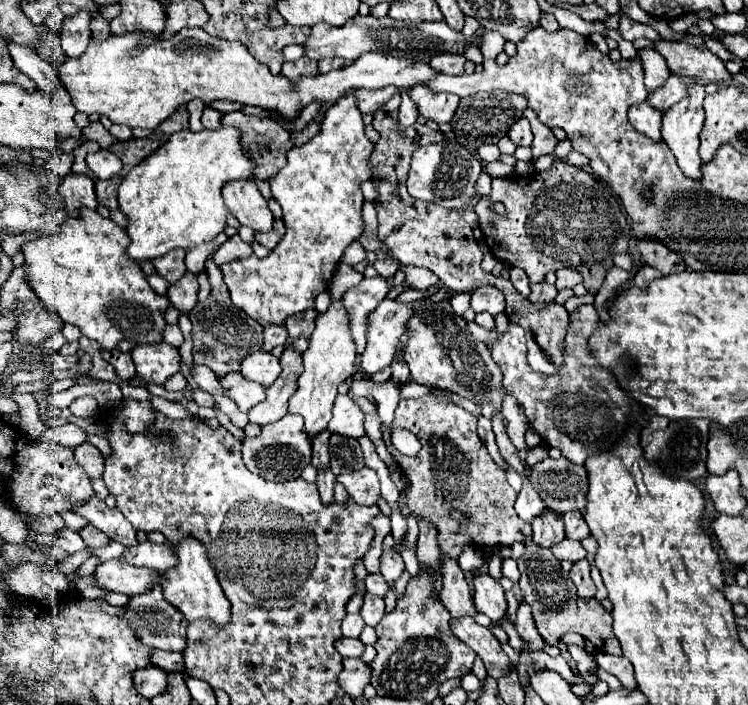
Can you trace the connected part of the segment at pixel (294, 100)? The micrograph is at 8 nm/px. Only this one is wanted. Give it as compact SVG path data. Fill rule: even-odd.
M137 28L125 35L112 34L107 42L101 44L91 40L81 58L67 60L57 68L63 86L69 90L73 106L79 112L105 114L115 124L155 130L179 106L199 98L205 104L229 100L275 110L285 118L297 118L311 102L335 104L341 96L359 88L383 88L389 84L395 84L397 88L415 86L427 82L435 74L429 64L369 52L341 70L289 80L283 74L271 74L271 70L255 60L241 42L213 38L201 28L183 28L173 38L155 39L153 44L139 48L143 35L152 34ZM140 49L139 56L131 58L131 52Z

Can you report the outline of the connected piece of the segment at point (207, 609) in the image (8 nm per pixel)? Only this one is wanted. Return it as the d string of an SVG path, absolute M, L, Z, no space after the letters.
M185 538L181 540L181 546L175 548L175 554L179 558L179 564L173 570L165 572L165 580L161 584L165 600L171 602L177 610L181 610L189 622L205 618L211 622L213 628L221 630L225 624L229 624L231 602L227 600L227 596L223 594L217 582L215 570L211 568L211 562L207 558L207 550L195 538Z

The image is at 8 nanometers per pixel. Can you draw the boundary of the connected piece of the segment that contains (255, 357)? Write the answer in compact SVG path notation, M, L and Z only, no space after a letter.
M259 350L255 354L249 354L245 362L241 362L241 374L253 382L261 382L265 386L271 386L281 374L279 358L275 358L271 352Z

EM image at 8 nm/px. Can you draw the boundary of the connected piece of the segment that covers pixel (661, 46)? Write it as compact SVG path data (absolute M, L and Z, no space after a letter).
M655 40L653 48L667 60L671 74L703 78L707 82L731 80L731 74L725 70L723 62L707 48L697 50L695 46L683 42L669 42L669 40Z

